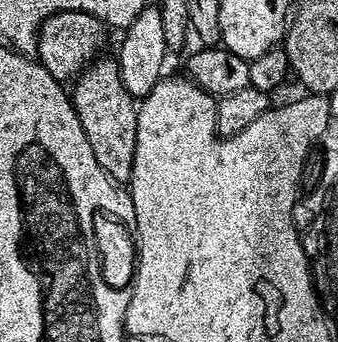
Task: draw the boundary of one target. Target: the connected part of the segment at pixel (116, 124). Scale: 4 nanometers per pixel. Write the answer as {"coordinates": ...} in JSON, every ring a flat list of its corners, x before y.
{"coordinates":[[96,58,74,80,75,91,70,92,73,114,79,118,79,130,85,133,87,147,93,149,97,165,101,165,116,184,127,185,133,173,139,113,136,100,132,99,129,89,125,89,125,81,121,81,118,62,114,58,103,58]]}

